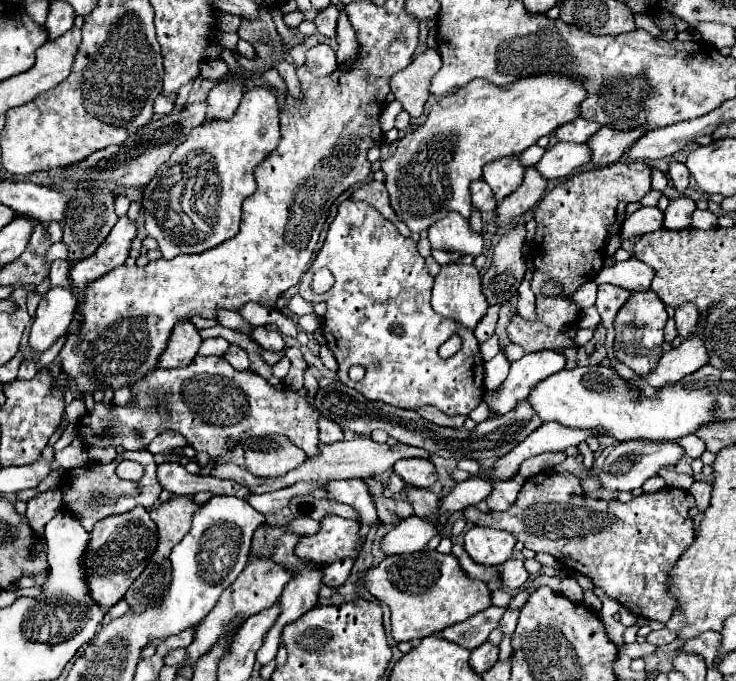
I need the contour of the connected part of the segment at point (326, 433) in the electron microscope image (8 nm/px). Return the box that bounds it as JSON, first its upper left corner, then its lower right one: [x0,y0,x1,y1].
[318,417,344,444]

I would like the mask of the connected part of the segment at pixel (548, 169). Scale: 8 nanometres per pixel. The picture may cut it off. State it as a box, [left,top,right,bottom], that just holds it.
[534,143,590,181]

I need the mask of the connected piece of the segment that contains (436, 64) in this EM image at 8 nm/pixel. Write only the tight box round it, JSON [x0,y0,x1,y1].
[390,49,442,117]

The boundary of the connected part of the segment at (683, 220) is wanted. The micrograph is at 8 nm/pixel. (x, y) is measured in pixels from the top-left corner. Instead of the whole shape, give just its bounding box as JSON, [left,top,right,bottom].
[664,197,696,231]

